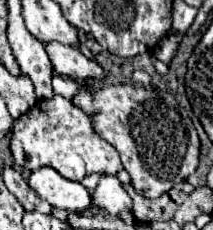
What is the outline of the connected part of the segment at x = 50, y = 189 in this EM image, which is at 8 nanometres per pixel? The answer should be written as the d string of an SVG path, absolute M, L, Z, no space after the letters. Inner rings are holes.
M41 168L31 174L29 186L51 206L67 212L85 212L91 206L91 194L81 182L63 178L53 168Z

